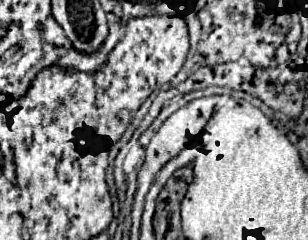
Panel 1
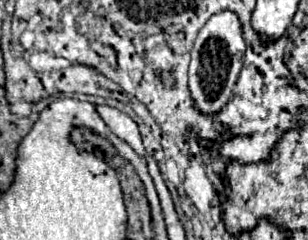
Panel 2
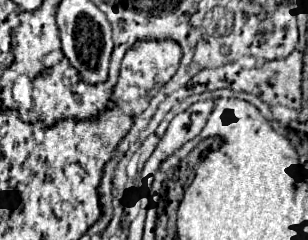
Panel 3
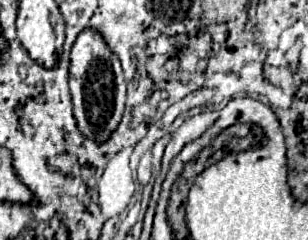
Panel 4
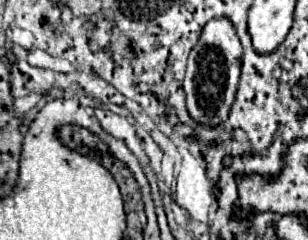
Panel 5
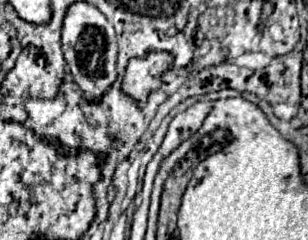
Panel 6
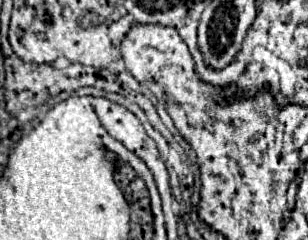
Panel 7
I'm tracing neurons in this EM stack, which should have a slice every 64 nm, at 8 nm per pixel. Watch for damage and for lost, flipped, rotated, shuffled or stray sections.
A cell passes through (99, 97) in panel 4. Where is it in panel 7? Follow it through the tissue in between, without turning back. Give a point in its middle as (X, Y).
(224, 23)

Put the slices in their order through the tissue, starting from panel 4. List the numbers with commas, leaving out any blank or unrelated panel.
4, 5, 2, 6, 3, 7, 1

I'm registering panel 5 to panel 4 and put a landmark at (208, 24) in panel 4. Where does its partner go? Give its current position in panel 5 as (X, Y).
(99, 24)

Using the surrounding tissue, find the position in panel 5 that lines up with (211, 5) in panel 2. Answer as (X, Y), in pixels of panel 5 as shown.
(209, 2)

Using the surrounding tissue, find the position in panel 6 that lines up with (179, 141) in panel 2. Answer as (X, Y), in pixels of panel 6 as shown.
(126, 147)

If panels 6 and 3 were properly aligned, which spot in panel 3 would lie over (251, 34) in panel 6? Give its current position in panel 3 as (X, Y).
(250, 35)

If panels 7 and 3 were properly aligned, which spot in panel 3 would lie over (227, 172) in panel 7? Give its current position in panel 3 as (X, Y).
(80, 172)

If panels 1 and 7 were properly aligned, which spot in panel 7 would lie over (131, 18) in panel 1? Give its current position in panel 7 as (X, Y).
(176, 18)

